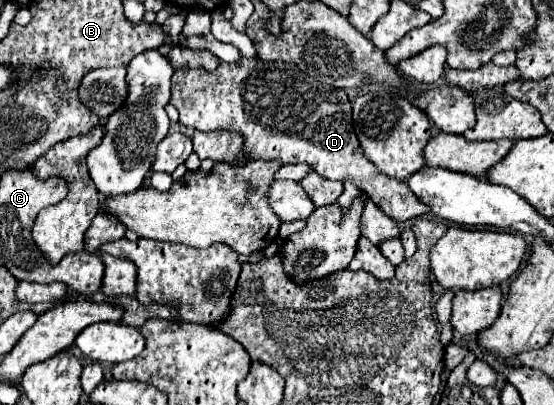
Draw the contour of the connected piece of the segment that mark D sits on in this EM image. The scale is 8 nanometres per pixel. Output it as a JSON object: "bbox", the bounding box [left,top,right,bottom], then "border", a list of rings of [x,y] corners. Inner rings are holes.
{"bbox":[170,58,426,222],"border":[[[242,58],[240,62],[232,62],[232,64],[220,62],[218,68],[216,68],[214,72],[208,72],[208,70],[204,70],[204,68],[178,68],[178,70],[174,72],[174,76],[172,76],[170,104],[178,110],[178,114],[180,114],[180,124],[186,126],[186,128],[194,128],[194,130],[200,130],[200,132],[212,132],[212,130],[218,130],[218,128],[242,132],[242,134],[246,136],[246,146],[244,146],[244,156],[246,156],[246,160],[280,160],[280,162],[284,162],[284,164],[306,162],[306,164],[310,164],[310,166],[312,166],[322,178],[326,178],[326,180],[346,180],[346,178],[352,178],[352,182],[354,182],[362,192],[366,192],[368,198],[370,198],[382,212],[386,212],[390,218],[394,218],[394,220],[398,220],[398,222],[406,222],[406,220],[410,220],[410,218],[416,218],[416,216],[426,214],[426,204],[414,200],[414,194],[412,194],[412,190],[408,188],[408,184],[406,184],[405,181],[394,180],[394,178],[390,178],[390,176],[386,176],[386,174],[376,172],[374,164],[364,156],[364,152],[362,152],[362,148],[360,148],[360,144],[358,144],[354,126],[352,126],[352,104],[350,104],[346,92],[344,92],[342,88],[326,86],[326,84],[320,84],[320,82],[312,80],[306,72],[298,70],[294,64],[286,64],[286,62],[264,62],[264,60],[260,60],[260,58],[250,58],[250,60],[248,60],[248,58]]]}

